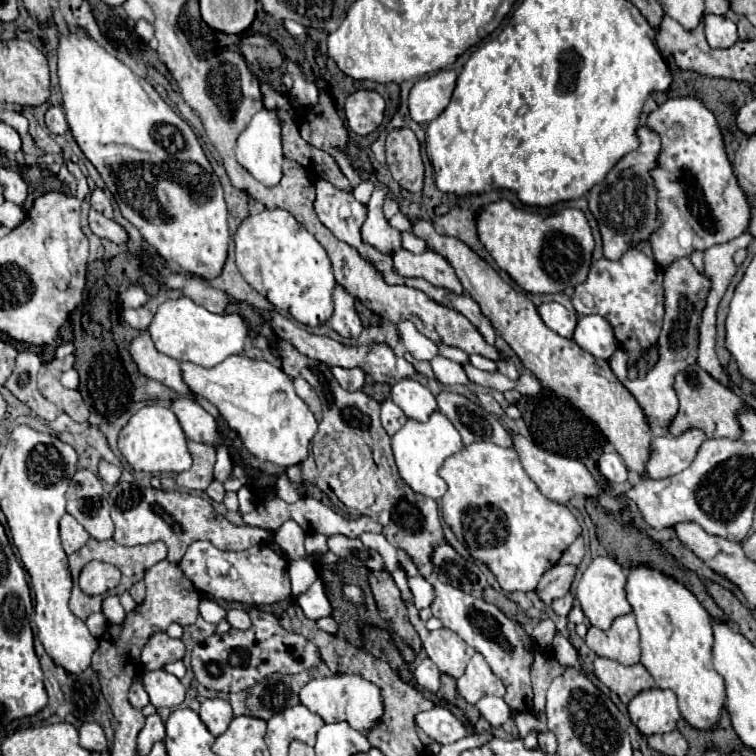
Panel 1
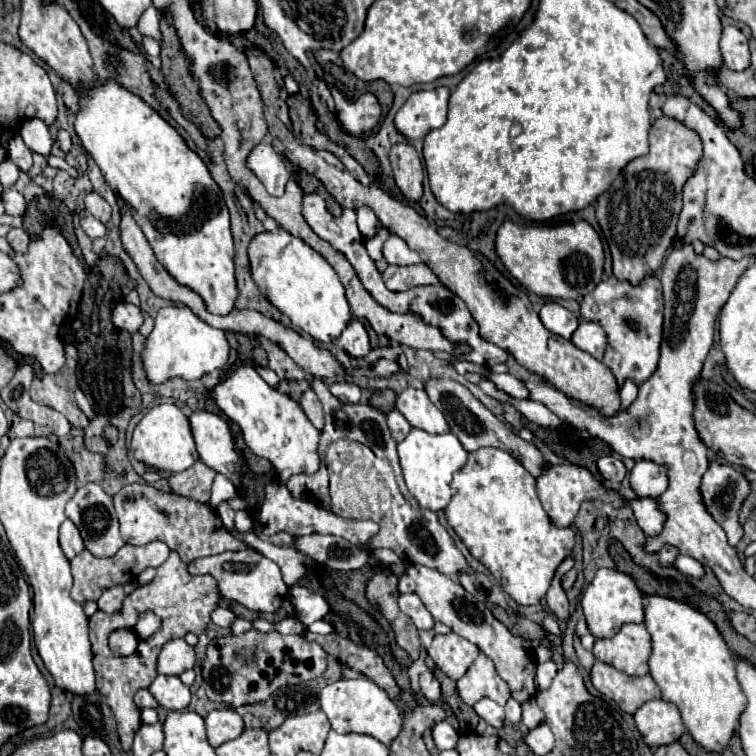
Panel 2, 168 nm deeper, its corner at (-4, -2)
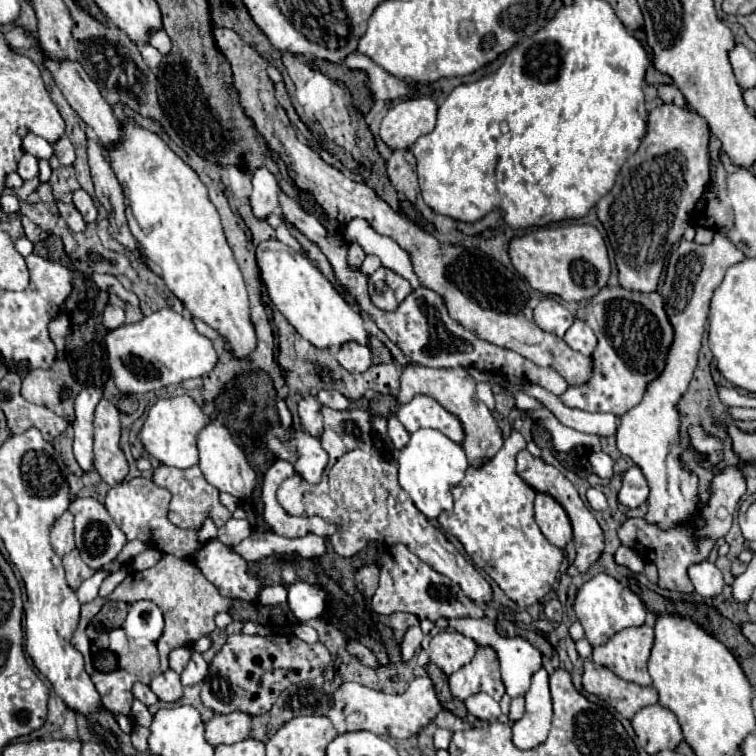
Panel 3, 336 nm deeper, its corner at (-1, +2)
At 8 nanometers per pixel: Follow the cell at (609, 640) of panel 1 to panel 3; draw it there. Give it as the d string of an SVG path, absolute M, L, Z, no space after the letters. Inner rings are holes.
M634 626L616 632L606 644L596 646L592 652L592 660L612 670L616 676L636 682L642 686L652 684L648 674L648 656L654 642L654 632L650 626Z

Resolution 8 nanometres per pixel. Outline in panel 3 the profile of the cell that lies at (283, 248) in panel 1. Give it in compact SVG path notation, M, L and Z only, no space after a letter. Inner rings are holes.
M264 240L256 248L256 260L270 300L302 338L312 342L316 348L340 348L350 340L360 344L368 342L368 332L360 312L352 310L332 282L306 256L294 252L280 240Z

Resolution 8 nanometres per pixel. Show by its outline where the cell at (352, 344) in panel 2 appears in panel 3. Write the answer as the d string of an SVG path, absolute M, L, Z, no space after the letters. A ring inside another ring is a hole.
M358 342L342 344L336 358L348 372L364 372L372 364L370 348L366 344L358 344Z

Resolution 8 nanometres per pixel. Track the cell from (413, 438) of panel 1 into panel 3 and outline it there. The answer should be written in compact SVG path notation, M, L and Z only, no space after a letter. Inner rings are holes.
M416 430L410 434L410 442L398 455L398 481L408 492L416 508L428 518L438 518L442 510L452 508L452 488L462 480L468 460L460 444L452 442L438 430Z

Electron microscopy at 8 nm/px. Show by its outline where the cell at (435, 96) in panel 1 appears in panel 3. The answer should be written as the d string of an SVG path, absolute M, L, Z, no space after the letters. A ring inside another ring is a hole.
M414 96L414 100L400 100L382 120L380 138L390 148L410 148L420 136L430 134L436 126L438 104L430 96Z

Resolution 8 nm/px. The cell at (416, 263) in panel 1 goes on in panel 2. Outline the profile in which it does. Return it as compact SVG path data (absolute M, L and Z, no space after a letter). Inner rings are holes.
M423 262L415 266L389 266L383 272L383 282L391 292L403 292L421 284L439 284L437 276Z

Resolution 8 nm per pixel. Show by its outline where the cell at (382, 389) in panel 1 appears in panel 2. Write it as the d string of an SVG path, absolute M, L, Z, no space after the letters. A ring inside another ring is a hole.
M383 390L383 392L373 392L373 396L369 398L369 404L377 410L381 410L383 414L389 414L395 408L395 392L393 390Z

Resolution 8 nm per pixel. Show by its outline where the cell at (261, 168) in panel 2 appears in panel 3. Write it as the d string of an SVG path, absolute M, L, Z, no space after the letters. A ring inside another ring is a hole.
M264 166L256 168L254 178L252 178L252 186L254 186L254 192L250 196L252 210L258 218L266 218L268 214L272 214L278 208L278 194L282 192L278 188L276 176Z

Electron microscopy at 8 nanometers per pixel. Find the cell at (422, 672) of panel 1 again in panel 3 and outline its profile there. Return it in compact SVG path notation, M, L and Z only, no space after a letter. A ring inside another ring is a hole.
M416 676L404 694L384 694L380 690L366 688L358 682L344 682L334 692L334 706L328 710L328 718L334 728L342 732L350 730L368 730L378 736L394 736L394 738L410 738L422 726L430 724L434 716L442 710L432 680L428 676Z

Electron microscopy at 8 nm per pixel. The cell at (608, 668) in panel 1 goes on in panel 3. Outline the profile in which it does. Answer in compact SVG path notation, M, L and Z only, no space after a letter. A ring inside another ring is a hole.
M584 660L582 686L586 692L614 706L624 718L632 718L640 708L658 702L658 692L654 686L640 686L622 680L608 668L596 664L594 660Z

